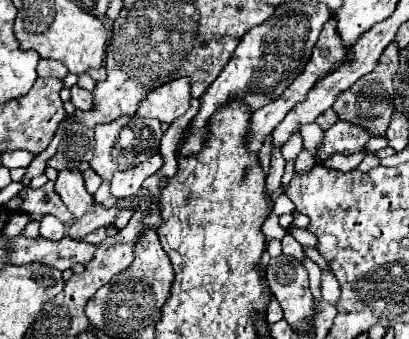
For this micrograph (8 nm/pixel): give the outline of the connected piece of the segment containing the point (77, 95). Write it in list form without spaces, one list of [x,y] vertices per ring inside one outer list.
[[[74,85],[70,91],[72,91],[70,101],[74,103],[76,109],[82,109],[82,111],[92,109],[92,93],[90,93],[90,91],[86,91],[86,89],[78,87],[78,85]]]

